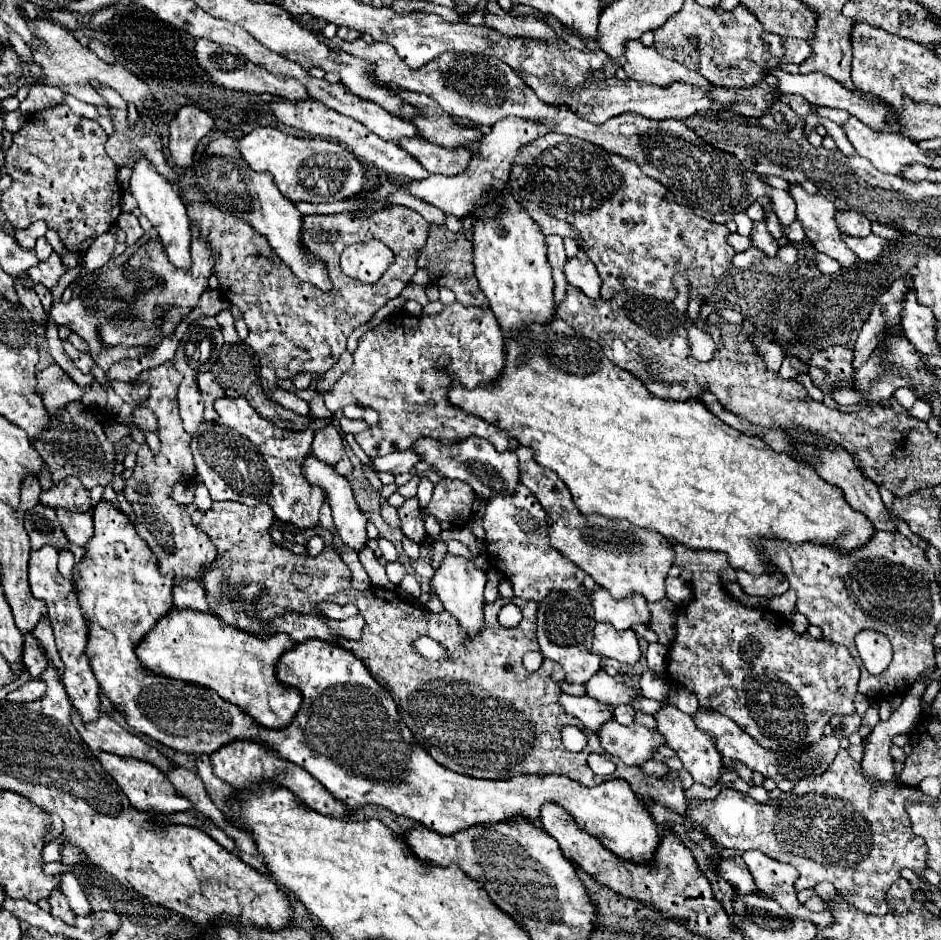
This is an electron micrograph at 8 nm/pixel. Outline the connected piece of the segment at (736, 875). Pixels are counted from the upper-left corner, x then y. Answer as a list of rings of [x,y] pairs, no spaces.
[[[736,855],[736,857],[728,857],[728,859],[716,859],[714,867],[720,865],[720,877],[724,877],[730,885],[738,887],[740,893],[754,893],[756,887],[752,885],[752,875],[748,873],[748,867],[744,865],[744,861]]]

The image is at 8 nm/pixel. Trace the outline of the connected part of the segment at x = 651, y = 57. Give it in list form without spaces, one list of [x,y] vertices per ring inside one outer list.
[[[638,39],[626,43],[626,65],[624,71],[630,79],[638,83],[650,83],[658,87],[670,87],[674,83],[698,87],[706,93],[712,91],[712,83],[700,77],[700,73],[692,73],[690,69],[684,69],[678,61],[662,57],[652,47],[642,45]]]

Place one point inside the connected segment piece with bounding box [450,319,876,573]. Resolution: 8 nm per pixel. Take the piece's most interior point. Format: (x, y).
(671, 466)

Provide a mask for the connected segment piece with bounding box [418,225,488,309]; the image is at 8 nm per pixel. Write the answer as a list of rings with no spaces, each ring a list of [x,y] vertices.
[[[430,225],[430,237],[426,241],[426,249],[418,257],[418,267],[430,273],[430,283],[436,287],[448,287],[456,293],[456,301],[464,307],[488,307],[486,297],[476,285],[474,263],[472,263],[472,243],[460,233],[452,233],[446,227]]]

